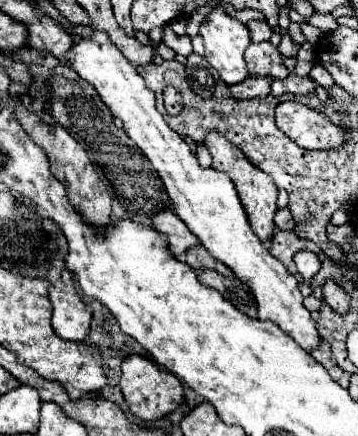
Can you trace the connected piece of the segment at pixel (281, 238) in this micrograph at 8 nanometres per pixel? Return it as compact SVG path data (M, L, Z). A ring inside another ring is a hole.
M276 231L268 245L270 245L270 253L272 253L276 259L280 259L280 261L284 263L284 267L286 267L292 275L296 275L296 277L302 281L300 273L298 273L296 267L294 267L292 257L294 257L294 253L298 253L300 249L314 249L312 241L300 241L300 237L298 237L296 233L290 233L290 231Z

